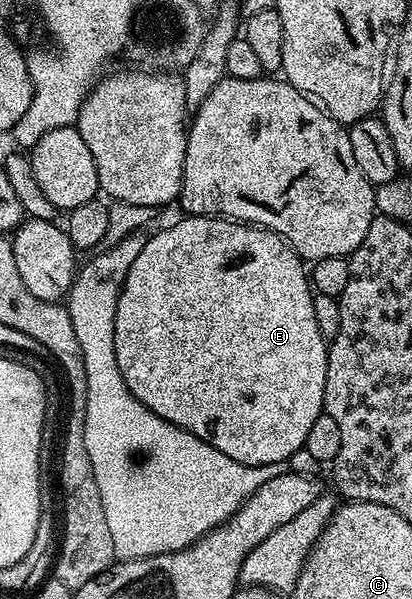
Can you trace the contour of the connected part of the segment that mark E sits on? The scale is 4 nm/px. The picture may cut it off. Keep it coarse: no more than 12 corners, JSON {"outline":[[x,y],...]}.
{"outline":[[181,218],[116,303],[148,411],[244,465],[324,411],[307,266]]}

